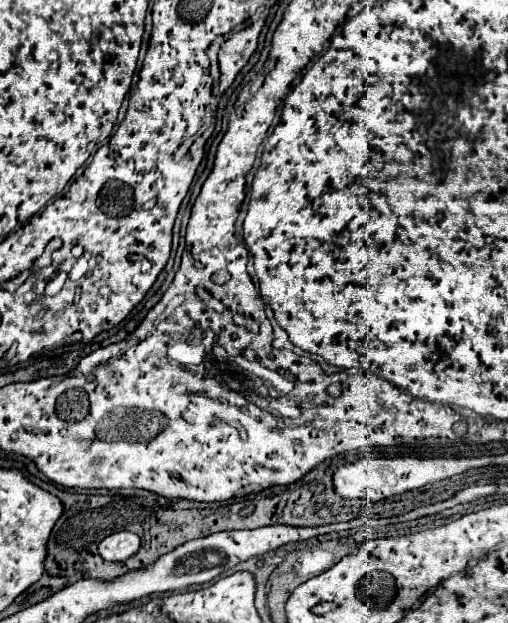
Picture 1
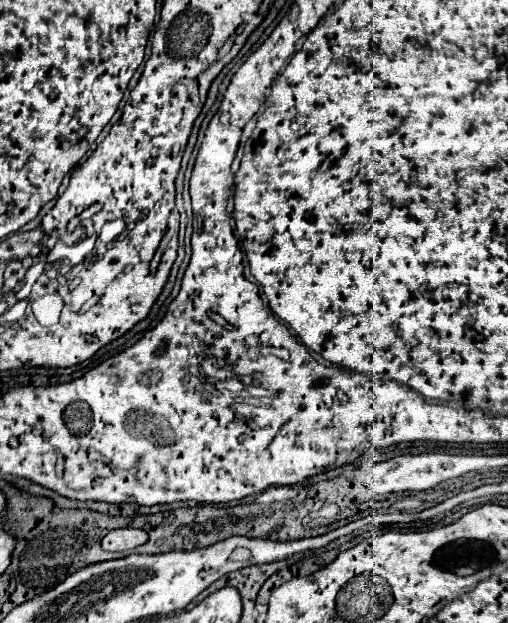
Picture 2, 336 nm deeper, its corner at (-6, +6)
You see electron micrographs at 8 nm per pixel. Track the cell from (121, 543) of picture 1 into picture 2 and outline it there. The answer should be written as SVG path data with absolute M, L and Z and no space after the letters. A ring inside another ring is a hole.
M120 528L120 530L110 530L102 538L102 548L108 552L130 552L136 546L142 546L146 540L148 540L148 534L144 530Z

